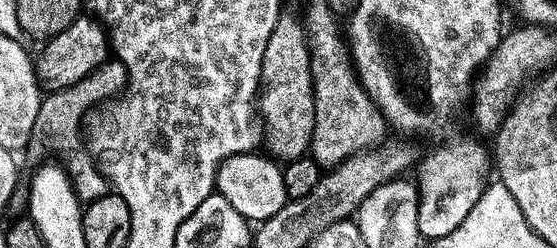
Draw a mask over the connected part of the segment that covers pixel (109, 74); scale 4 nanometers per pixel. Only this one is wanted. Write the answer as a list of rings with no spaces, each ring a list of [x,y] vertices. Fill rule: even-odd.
[[[109,61],[104,63],[86,81],[78,81],[70,89],[49,94],[40,106],[38,120],[35,121],[35,129],[32,130],[32,142],[28,153],[34,157],[42,157],[46,151],[62,152],[64,147],[72,147],[68,155],[76,159],[80,151],[76,146],[81,146],[82,132],[86,127],[86,120],[89,115],[98,107],[103,107],[105,103],[115,100],[128,86],[128,70],[126,65],[119,61]]]

